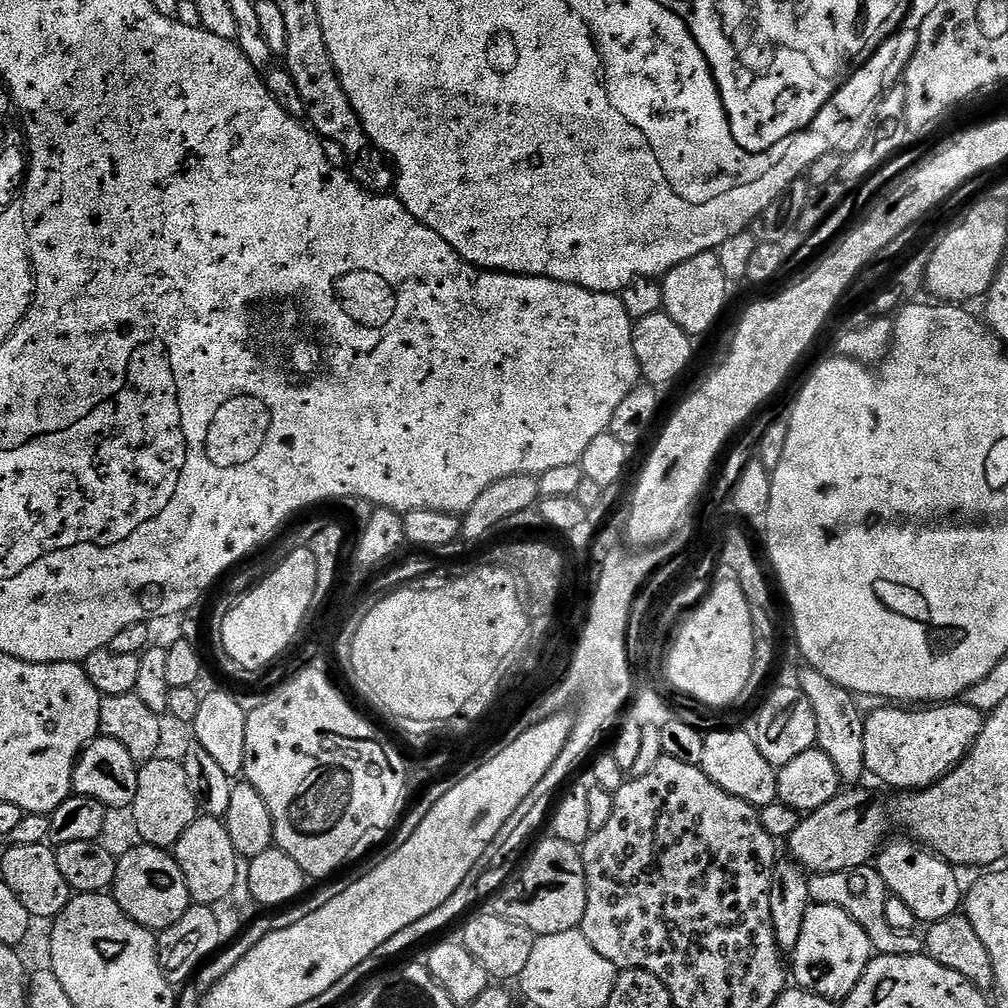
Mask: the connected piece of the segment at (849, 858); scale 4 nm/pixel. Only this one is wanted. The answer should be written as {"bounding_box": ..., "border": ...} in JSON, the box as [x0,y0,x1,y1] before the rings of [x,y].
{"bounding_box":[786,786,889,874],"border":[[[856,786],[851,790],[841,790],[834,799],[826,802],[826,806],[814,810],[801,819],[798,830],[794,830],[794,834],[786,841],[786,847],[792,851],[791,859],[801,868],[812,874],[849,872],[851,868],[865,867],[879,853],[889,835],[888,812],[870,793],[863,792],[862,789],[863,787]]]}

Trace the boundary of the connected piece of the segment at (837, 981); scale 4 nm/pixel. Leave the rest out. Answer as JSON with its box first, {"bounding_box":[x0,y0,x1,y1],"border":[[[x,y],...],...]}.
{"bounding_box":[790,903,873,1002],"border":[[[811,903],[809,909],[806,910],[798,944],[790,952],[790,976],[799,987],[810,990],[814,994],[822,994],[822,998],[827,1000],[840,1002],[850,994],[850,990],[854,990],[854,986],[858,986],[862,974],[868,969],[868,963],[873,959],[872,943],[870,938],[866,938],[866,930],[862,930],[862,926],[858,926],[858,922],[854,922],[854,918],[846,914],[846,910],[838,906]]]}

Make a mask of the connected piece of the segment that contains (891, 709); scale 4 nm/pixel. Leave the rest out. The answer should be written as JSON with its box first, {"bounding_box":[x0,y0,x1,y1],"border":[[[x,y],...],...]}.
{"bounding_box":[865,702,986,790],"border":[[[961,702],[924,706],[921,712],[907,712],[904,708],[907,707],[883,706],[865,715],[867,775],[877,776],[892,788],[923,790],[937,784],[972,751],[986,716]]]}

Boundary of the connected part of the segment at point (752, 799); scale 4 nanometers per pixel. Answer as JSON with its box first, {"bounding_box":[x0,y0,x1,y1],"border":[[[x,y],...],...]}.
{"bounding_box":[700,732,777,809],"border":[[[708,732],[704,737],[704,751],[700,769],[726,794],[734,794],[734,798],[742,798],[742,802],[762,809],[767,804],[777,803],[776,773],[766,758],[762,758],[762,750],[758,750],[755,735],[748,732]]]}

